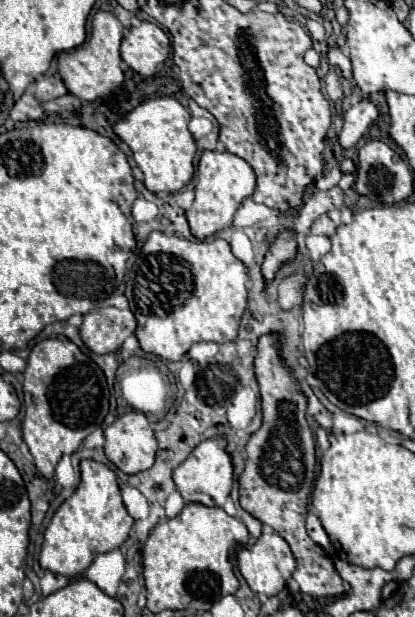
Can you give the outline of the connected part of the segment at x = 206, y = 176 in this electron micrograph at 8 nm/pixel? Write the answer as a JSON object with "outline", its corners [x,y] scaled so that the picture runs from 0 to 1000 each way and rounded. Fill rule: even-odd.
{"outline":[[[494,243],[475,269],[470,327],[451,340],[451,357],[455,357],[465,382],[475,382],[480,389],[494,389],[518,376],[552,370],[561,363],[561,350],[571,337],[581,334],[586,321],[600,321],[610,308],[614,308],[614,279],[586,256],[557,246]]]}

